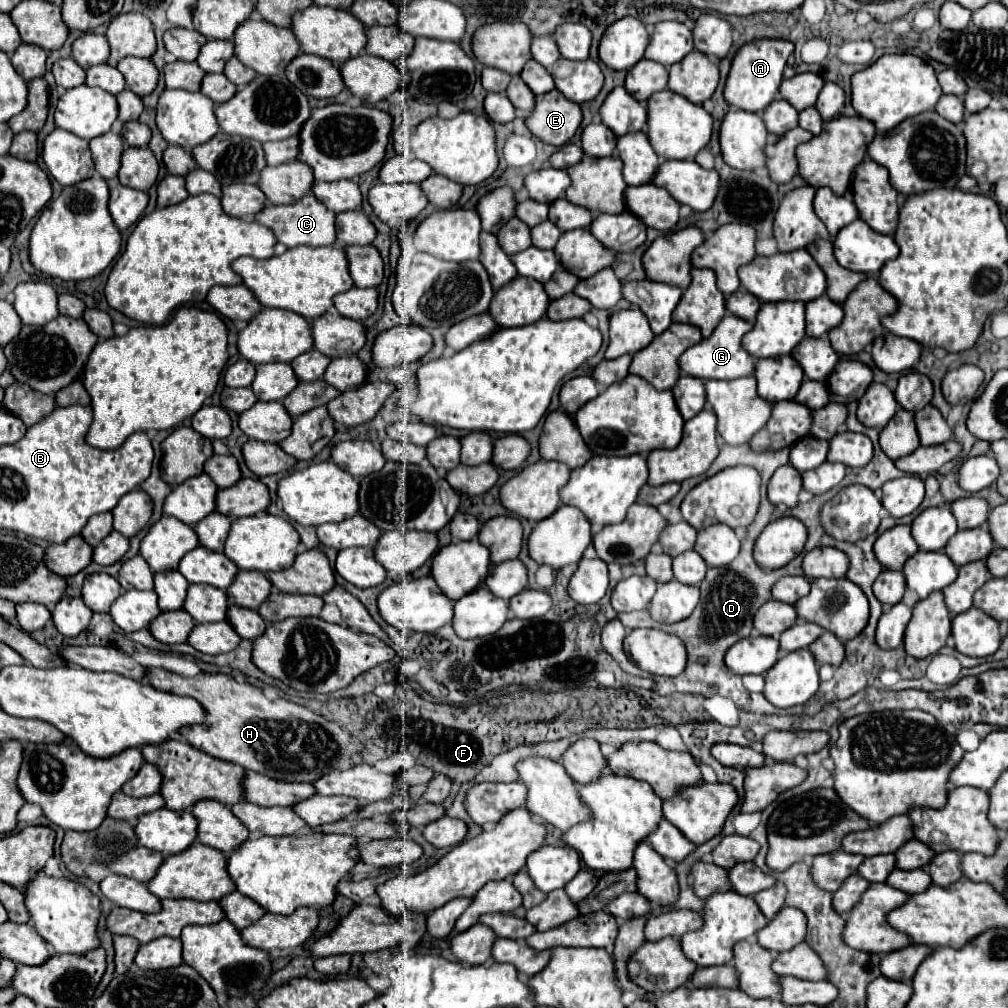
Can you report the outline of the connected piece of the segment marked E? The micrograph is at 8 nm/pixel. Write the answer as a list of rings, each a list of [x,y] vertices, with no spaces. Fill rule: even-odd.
[[[557,89],[537,95],[535,109],[531,117],[525,119],[529,131],[537,135],[543,143],[561,147],[565,145],[583,121],[581,107],[573,101],[567,101]]]

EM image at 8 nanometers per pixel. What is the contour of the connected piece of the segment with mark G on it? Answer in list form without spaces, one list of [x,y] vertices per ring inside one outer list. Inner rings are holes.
[[[727,313],[723,317],[723,321],[717,325],[715,333],[703,341],[699,341],[697,345],[689,347],[683,355],[681,355],[681,371],[685,371],[687,375],[693,375],[693,377],[699,377],[703,381],[709,381],[709,379],[739,379],[739,377],[747,377],[747,375],[753,375],[755,373],[755,357],[751,357],[743,345],[741,345],[741,339],[747,331],[751,331],[751,323],[749,321],[743,321],[731,313]]]

